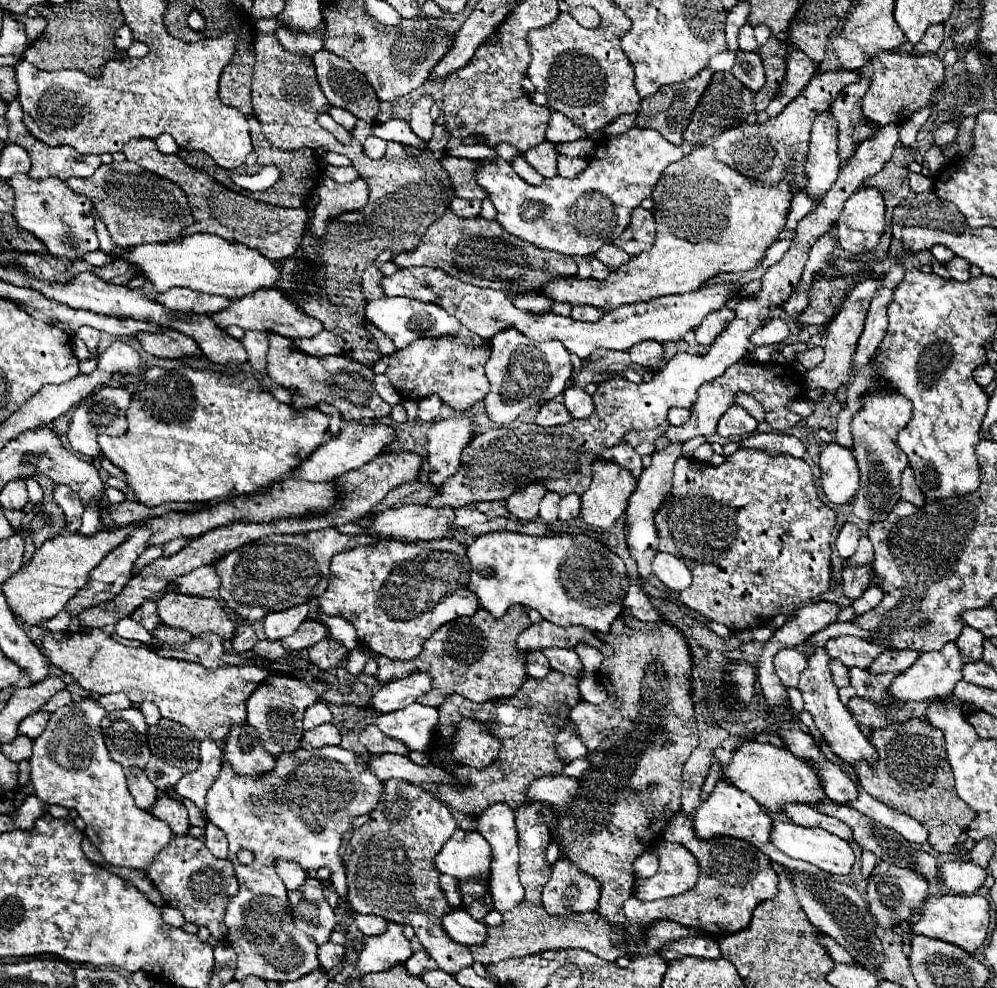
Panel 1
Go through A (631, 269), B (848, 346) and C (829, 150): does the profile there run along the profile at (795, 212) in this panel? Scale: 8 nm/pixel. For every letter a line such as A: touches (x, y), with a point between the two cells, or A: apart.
A: touches (787, 213)
B: apart
C: touches (810, 194)

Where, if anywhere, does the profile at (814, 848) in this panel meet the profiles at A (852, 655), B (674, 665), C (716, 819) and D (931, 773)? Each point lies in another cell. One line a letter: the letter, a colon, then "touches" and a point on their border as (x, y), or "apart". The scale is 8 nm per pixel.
A: apart
B: apart
C: touches (790, 856)
D: apart

